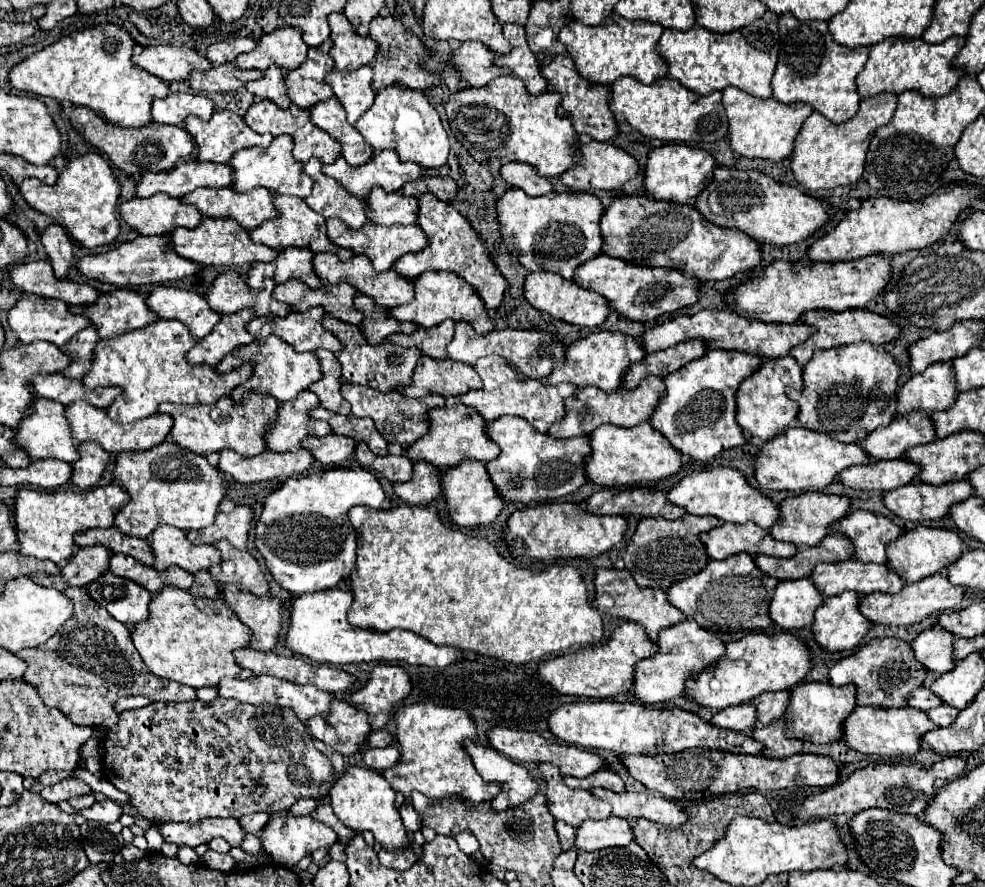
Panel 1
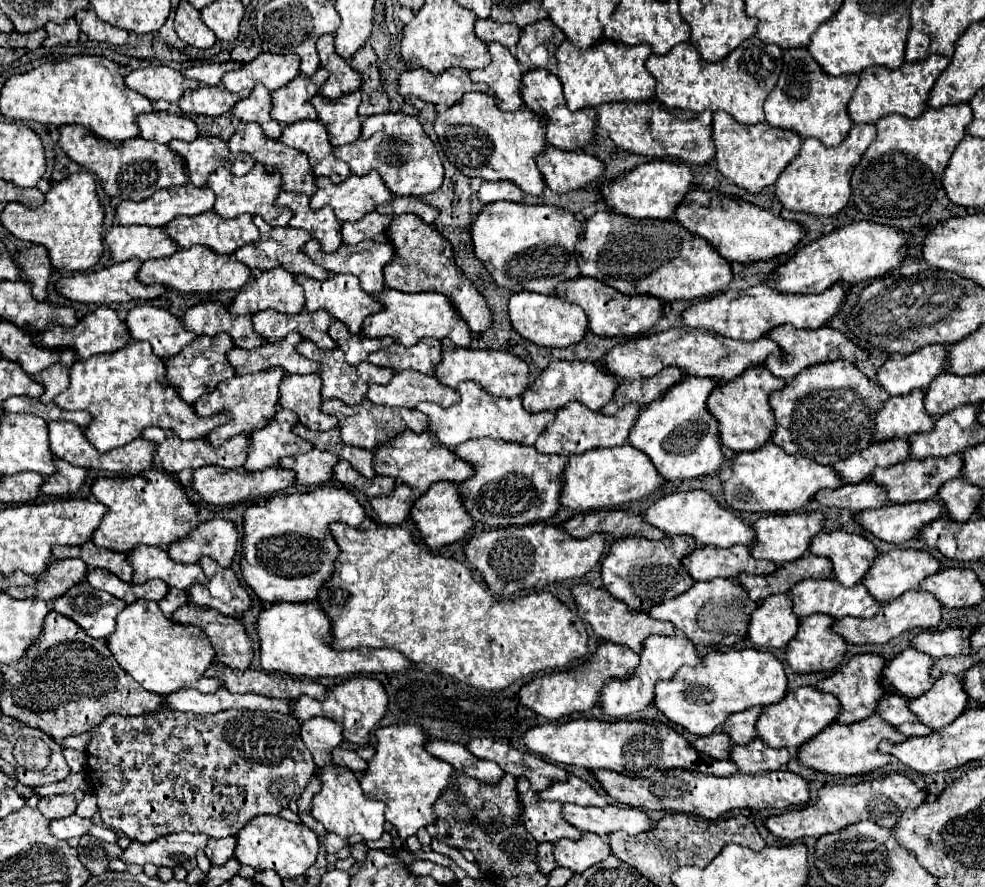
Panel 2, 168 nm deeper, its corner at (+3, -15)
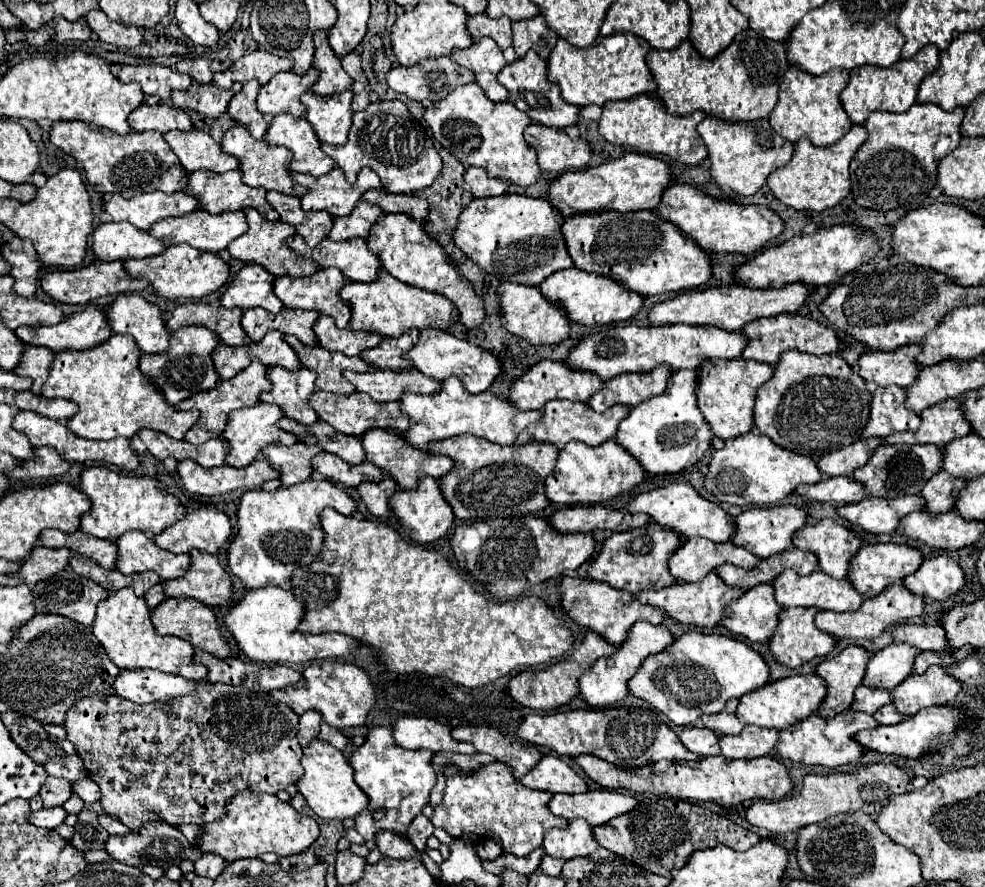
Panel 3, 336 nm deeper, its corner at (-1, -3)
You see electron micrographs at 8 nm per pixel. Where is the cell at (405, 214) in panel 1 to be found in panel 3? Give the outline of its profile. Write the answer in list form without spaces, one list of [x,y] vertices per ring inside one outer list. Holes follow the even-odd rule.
[[[359,200],[359,204],[353,208],[349,216],[333,218],[333,228],[327,234],[329,240],[349,240],[349,238],[367,238],[373,222],[381,216],[381,210],[373,204],[367,204],[365,200]]]

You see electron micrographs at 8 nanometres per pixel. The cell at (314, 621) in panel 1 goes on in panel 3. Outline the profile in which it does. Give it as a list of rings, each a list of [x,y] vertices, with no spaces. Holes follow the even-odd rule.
[[[263,586],[263,588],[255,588],[255,590],[247,590],[245,596],[241,600],[237,600],[229,610],[223,612],[223,624],[227,626],[227,630],[231,632],[233,640],[237,642],[239,650],[253,662],[257,664],[281,664],[281,662],[313,662],[313,660],[327,660],[327,658],[337,658],[337,656],[347,656],[353,648],[361,646],[359,642],[355,642],[355,638],[351,636],[343,636],[343,634],[319,634],[319,636],[311,636],[311,634],[303,634],[297,632],[297,626],[303,618],[303,600],[295,600],[295,596],[289,590],[283,590],[279,586]]]

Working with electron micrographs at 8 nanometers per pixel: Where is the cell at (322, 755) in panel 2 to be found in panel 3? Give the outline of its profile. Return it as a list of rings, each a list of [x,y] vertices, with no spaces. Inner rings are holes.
[[[307,710],[303,716],[299,716],[297,740],[301,746],[307,746],[313,738],[319,736],[319,724],[321,724],[321,714],[315,710]]]

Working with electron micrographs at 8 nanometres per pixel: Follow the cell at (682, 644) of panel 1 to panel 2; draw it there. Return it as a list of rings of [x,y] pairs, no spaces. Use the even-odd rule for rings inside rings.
[[[675,634],[675,636],[649,636],[643,642],[643,652],[641,652],[641,662],[635,668],[635,672],[631,676],[627,676],[625,680],[609,680],[601,692],[601,706],[603,712],[609,716],[629,716],[635,712],[645,710],[647,706],[653,706],[655,700],[655,684],[659,680],[671,680],[675,676],[675,672],[683,666],[699,666],[703,664],[703,658],[699,656],[697,648],[683,636],[683,634]]]

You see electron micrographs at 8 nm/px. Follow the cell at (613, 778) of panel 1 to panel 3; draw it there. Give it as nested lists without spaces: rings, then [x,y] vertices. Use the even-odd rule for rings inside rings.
[[[543,756],[541,762],[527,772],[519,782],[527,788],[535,790],[547,790],[547,792],[565,792],[565,794],[581,794],[587,792],[585,780],[571,768],[567,766],[561,758],[557,756]]]

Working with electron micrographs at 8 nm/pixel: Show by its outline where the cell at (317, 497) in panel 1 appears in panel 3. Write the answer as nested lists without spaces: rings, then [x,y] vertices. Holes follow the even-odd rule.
[[[305,480],[275,492],[249,490],[237,504],[237,536],[227,548],[227,566],[245,588],[261,588],[267,584],[287,586],[295,568],[307,566],[323,546],[323,530],[319,512],[331,506],[343,516],[351,516],[357,504],[337,484],[329,480]]]

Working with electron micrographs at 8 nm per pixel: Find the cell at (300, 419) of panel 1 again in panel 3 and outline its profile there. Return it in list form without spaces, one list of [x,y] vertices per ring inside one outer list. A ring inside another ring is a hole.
[[[255,404],[251,408],[241,408],[231,412],[229,420],[227,420],[227,428],[223,430],[221,438],[225,442],[229,442],[229,452],[225,456],[225,464],[233,466],[233,468],[245,468],[247,464],[251,464],[259,454],[261,448],[267,444],[277,444],[277,446],[293,446],[297,442],[295,434],[289,432],[281,432],[275,422],[283,418],[281,408],[277,408],[275,404]]]

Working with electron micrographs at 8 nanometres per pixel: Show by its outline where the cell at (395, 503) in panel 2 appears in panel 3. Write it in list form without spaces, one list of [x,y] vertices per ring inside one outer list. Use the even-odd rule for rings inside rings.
[[[383,476],[381,482],[377,484],[369,484],[369,482],[363,482],[357,486],[357,492],[361,496],[361,500],[365,502],[369,514],[377,516],[377,518],[387,518],[391,514],[389,510],[389,498],[395,494],[397,490],[397,484],[395,480],[391,480],[391,476]]]

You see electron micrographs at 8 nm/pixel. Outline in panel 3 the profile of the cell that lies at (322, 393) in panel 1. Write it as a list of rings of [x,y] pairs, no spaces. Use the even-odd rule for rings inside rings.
[[[271,366],[267,370],[267,378],[271,382],[271,390],[259,396],[259,402],[277,404],[283,410],[283,416],[293,418],[301,424],[315,424],[317,416],[307,406],[309,396],[315,392],[315,372],[307,368],[299,368],[295,372]]]

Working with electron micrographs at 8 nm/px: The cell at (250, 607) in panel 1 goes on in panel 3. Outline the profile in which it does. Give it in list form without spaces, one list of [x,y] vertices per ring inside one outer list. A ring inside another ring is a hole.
[[[191,598],[163,600],[163,604],[159,604],[159,608],[153,610],[153,626],[159,636],[179,636],[179,638],[191,642],[193,648],[201,648],[203,652],[209,652],[217,658],[229,656],[229,646],[227,646],[225,638],[221,636],[221,630],[217,628],[217,620],[215,620],[213,610],[197,600],[191,600]]]

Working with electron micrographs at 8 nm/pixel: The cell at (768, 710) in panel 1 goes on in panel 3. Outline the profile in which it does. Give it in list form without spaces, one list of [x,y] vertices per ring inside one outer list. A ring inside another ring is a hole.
[[[729,700],[721,712],[703,716],[701,718],[703,728],[709,728],[709,730],[713,730],[717,734],[737,734],[737,732],[741,732],[743,730],[743,724],[735,716],[737,704],[739,704],[737,700]]]

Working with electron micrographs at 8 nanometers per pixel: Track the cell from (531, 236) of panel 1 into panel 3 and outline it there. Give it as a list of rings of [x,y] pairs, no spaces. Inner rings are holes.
[[[519,194],[473,198],[457,218],[453,240],[487,274],[507,282],[539,286],[553,272],[573,266],[561,236],[563,222],[561,214],[543,198]]]

